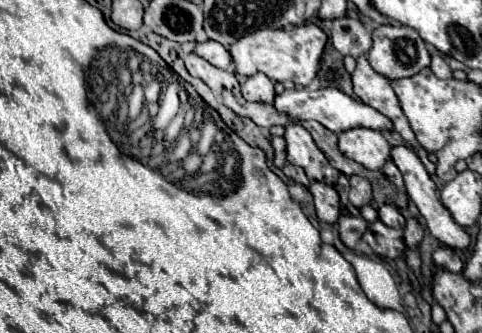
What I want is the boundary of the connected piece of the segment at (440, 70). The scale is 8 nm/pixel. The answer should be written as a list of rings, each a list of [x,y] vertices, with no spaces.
[[[432,55],[430,69],[432,69],[432,73],[434,73],[436,77],[440,77],[440,79],[450,79],[450,77],[452,77],[450,67],[446,65],[446,61],[444,61],[440,55]]]

